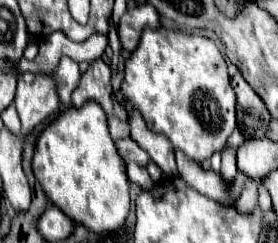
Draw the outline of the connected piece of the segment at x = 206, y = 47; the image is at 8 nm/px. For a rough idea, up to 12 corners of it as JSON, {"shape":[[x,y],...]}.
{"shape":[[145,29],[121,91],[197,163],[237,127],[209,37]]}

